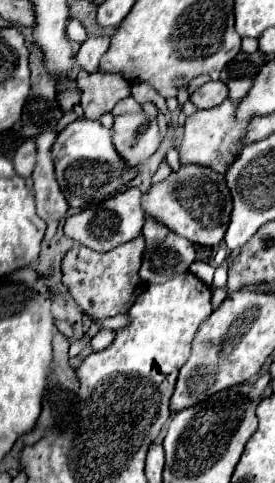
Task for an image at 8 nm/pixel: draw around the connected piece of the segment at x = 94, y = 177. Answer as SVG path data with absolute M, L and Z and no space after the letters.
M75 120L65 130L59 132L53 144L53 160L55 160L55 174L71 208L97 208L121 192L135 176L137 168L129 168L117 150L113 148L113 134L111 128L105 128L99 120Z

